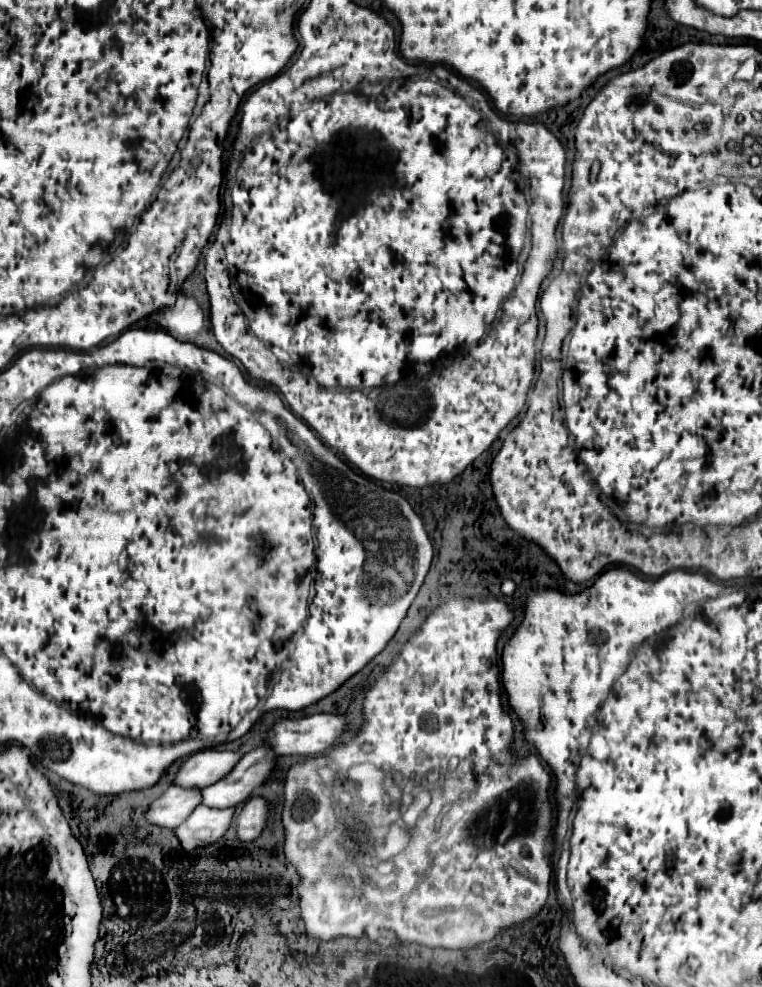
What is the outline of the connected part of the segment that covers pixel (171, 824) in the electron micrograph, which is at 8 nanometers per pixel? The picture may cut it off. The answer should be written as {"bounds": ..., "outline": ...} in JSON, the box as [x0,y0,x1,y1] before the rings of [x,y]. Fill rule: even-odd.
{"bounds":[144,785,200,829],"outline":[[[170,785],[158,799],[154,799],[144,811],[144,819],[150,825],[160,825],[166,829],[178,827],[200,803],[198,789],[182,789]]]}

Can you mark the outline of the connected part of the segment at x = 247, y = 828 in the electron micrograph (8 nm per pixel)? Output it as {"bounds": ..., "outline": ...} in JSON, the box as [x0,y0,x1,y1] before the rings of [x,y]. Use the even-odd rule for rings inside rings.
{"bounds":[236,797,268,841],"outline":[[[252,797],[246,803],[242,803],[236,815],[236,837],[240,841],[256,839],[266,825],[266,813],[268,807],[262,797]]]}

